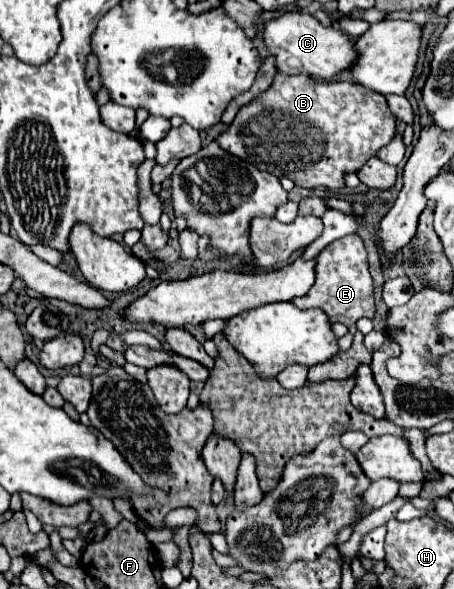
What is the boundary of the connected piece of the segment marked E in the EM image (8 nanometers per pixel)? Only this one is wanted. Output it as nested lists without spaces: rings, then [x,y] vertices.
[[[350,234],[332,244],[328,244],[318,256],[316,282],[306,296],[292,300],[298,308],[322,308],[330,316],[330,322],[342,322],[346,326],[356,324],[362,316],[374,318],[374,296],[372,296],[372,278],[368,272],[368,258],[360,236]]]

